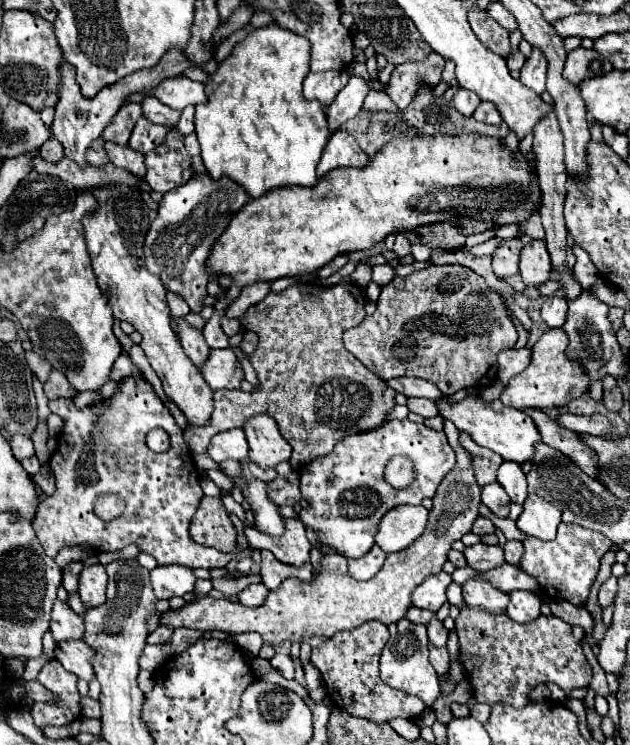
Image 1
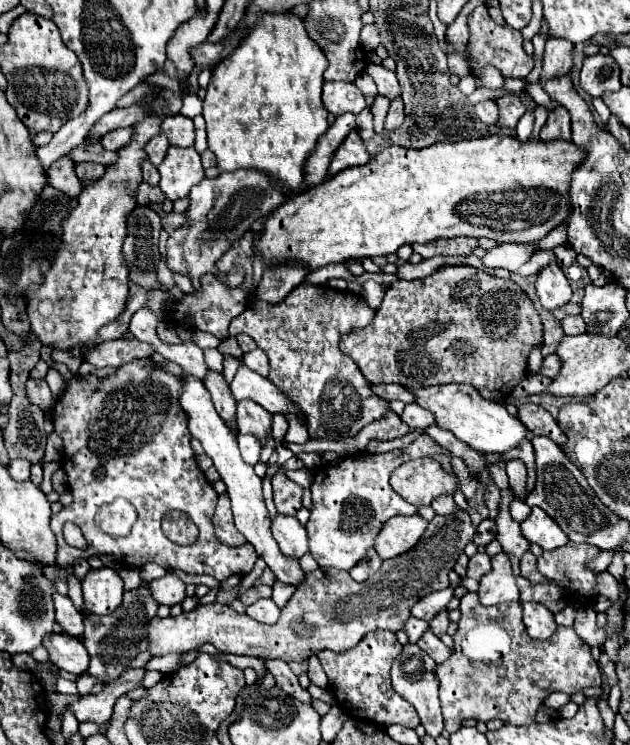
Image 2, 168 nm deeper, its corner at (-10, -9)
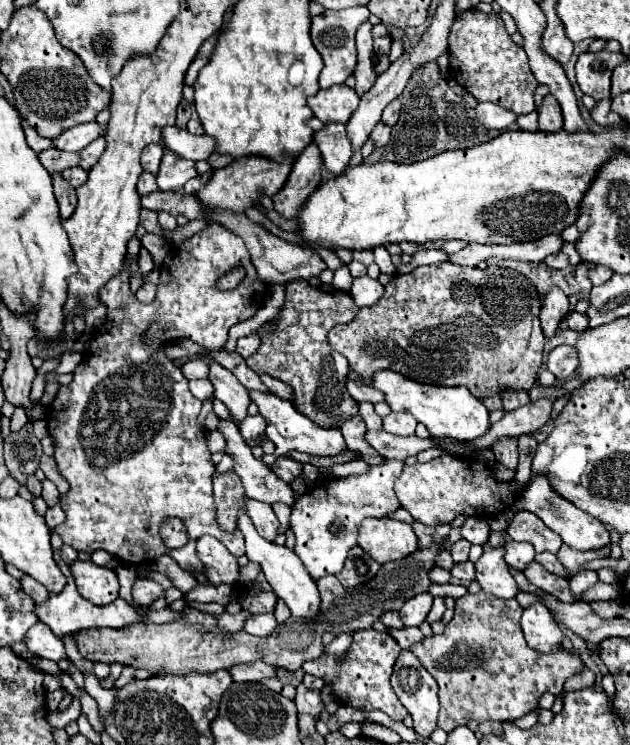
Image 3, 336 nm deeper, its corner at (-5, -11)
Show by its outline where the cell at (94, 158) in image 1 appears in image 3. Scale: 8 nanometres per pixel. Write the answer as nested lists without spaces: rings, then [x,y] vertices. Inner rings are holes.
[[[77,166],[77,168],[67,168],[67,170],[63,170],[61,176],[63,176],[63,180],[67,180],[73,188],[85,184],[85,180],[87,180],[87,172],[85,172],[83,168],[79,168],[79,166]]]

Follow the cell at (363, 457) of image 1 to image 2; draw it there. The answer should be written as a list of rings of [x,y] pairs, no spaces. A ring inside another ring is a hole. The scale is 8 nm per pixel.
[[[428,434],[416,436],[408,446],[386,452],[386,454],[358,454],[344,456],[336,466],[324,466],[314,474],[312,484],[312,510],[310,520],[306,524],[310,554],[322,568],[340,568],[352,570],[370,548],[374,548],[376,536],[382,526],[398,514],[418,514],[418,508],[400,498],[390,486],[390,474],[404,464],[406,460],[414,460],[420,456],[444,454],[452,456],[438,442],[434,442]]]

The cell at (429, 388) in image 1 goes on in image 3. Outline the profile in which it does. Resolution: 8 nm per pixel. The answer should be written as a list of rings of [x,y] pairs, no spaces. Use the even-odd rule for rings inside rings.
[[[347,378],[347,390],[353,396],[353,400],[357,400],[357,402],[363,402],[363,400],[373,402],[373,404],[383,402],[383,394],[379,390],[375,390],[373,386],[361,384],[361,382],[353,380],[353,378]]]

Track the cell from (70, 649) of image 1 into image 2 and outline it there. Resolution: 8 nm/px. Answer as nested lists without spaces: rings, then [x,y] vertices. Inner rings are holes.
[[[48,634],[48,638],[44,638],[44,646],[50,652],[50,662],[56,664],[58,668],[78,674],[78,676],[88,670],[90,654],[78,638],[70,638],[62,634]]]

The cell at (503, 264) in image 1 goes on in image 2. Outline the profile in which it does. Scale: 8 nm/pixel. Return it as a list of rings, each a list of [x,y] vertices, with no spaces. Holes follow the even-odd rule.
[[[538,250],[538,252],[534,252],[534,254],[528,258],[526,264],[522,264],[522,266],[518,268],[518,274],[520,274],[520,276],[532,276],[532,274],[538,274],[546,264],[550,264],[550,262],[554,262],[554,260],[556,260],[556,258],[554,258],[552,252]]]

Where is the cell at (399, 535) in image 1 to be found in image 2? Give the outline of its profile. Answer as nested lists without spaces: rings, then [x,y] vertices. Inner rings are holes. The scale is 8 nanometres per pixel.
[[[420,514],[394,516],[380,530],[374,548],[384,560],[402,556],[406,554],[406,550],[412,550],[416,546],[416,542],[426,532],[426,526],[428,522]]]

